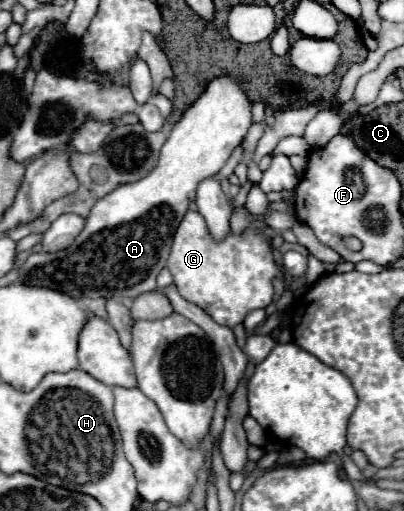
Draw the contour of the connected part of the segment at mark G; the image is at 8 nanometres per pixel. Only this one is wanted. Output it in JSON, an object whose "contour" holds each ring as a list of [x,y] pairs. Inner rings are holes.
{"contour":[[[187,211],[177,227],[167,269],[171,271],[179,293],[187,301],[199,305],[215,323],[225,327],[243,323],[249,311],[267,307],[273,299],[273,277],[277,275],[277,265],[269,241],[253,229],[245,229],[243,235],[229,233],[221,243],[217,243],[211,239],[207,225],[197,211]]]}

